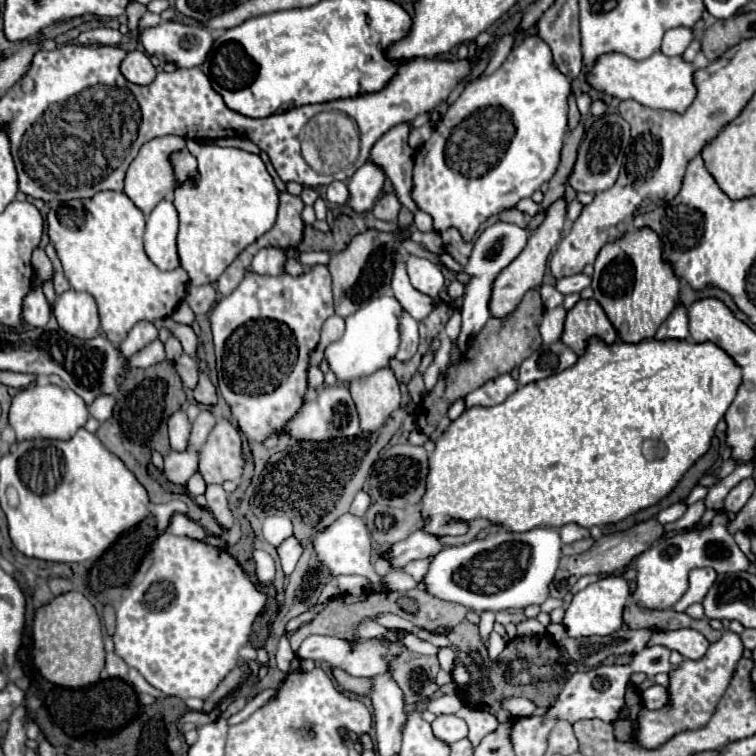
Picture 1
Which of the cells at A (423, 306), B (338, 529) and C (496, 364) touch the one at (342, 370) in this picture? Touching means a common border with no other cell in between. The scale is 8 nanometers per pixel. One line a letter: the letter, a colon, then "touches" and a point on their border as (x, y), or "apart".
A: touches (397, 300)
B: apart
C: apart

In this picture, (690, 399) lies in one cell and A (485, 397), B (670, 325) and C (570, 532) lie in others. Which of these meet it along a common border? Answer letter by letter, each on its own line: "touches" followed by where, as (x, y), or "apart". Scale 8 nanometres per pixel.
A: touches (494, 404)
B: touches (670, 339)
C: touches (575, 523)

